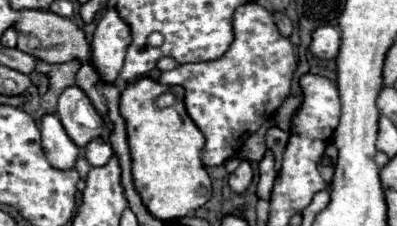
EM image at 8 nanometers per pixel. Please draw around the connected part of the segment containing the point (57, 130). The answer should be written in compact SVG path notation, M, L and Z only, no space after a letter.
M58 114L42 116L40 132L42 132L42 144L44 144L44 154L48 156L48 162L54 168L64 168L64 170L72 168L80 154L80 148L66 134Z

